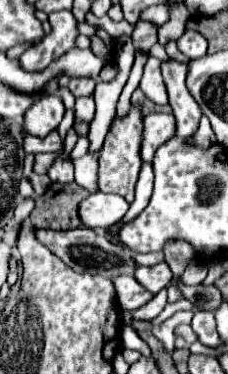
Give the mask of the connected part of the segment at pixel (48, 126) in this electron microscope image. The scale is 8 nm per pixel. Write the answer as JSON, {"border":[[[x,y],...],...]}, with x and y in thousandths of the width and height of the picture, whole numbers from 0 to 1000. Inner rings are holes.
{"border":[[[211,254],[167,265],[132,297],[105,307],[105,350],[123,350],[149,366],[202,366],[219,350],[237,350],[272,313],[289,302],[289,286],[272,275],[272,259]]]}

